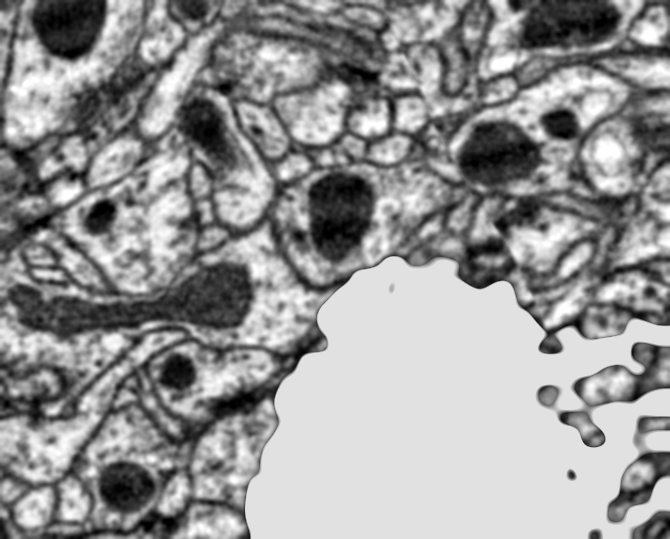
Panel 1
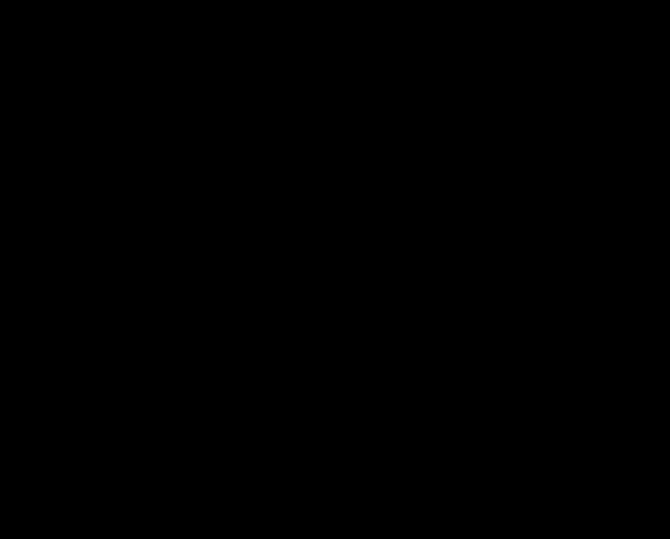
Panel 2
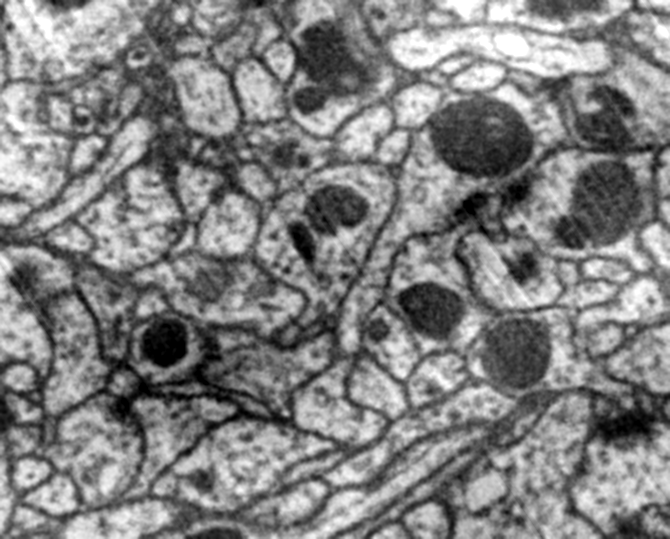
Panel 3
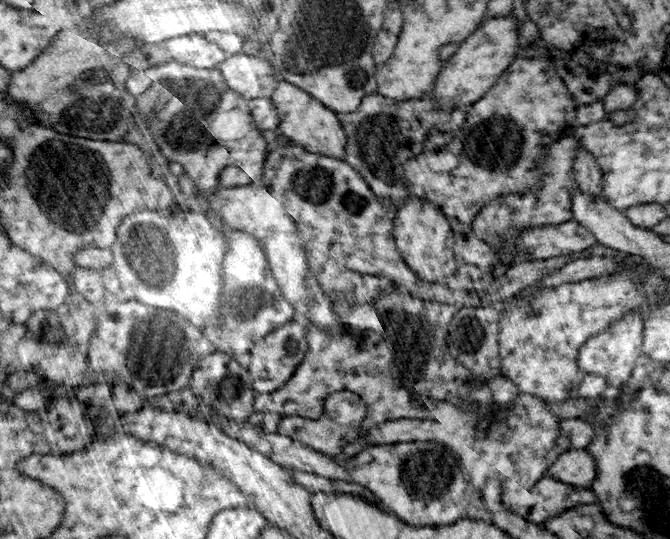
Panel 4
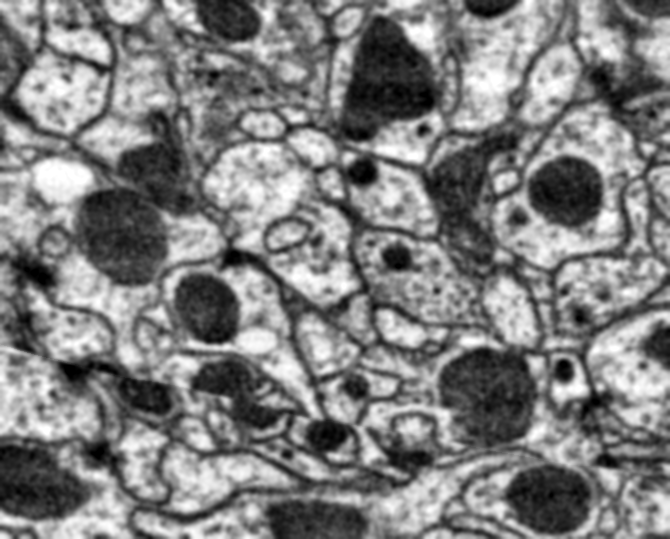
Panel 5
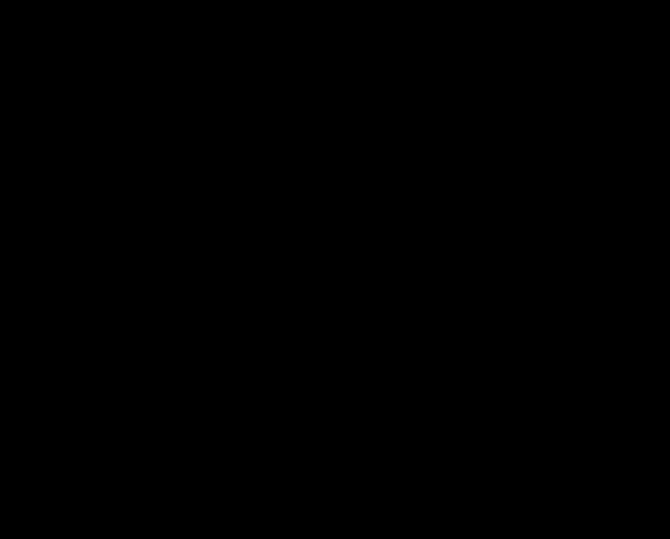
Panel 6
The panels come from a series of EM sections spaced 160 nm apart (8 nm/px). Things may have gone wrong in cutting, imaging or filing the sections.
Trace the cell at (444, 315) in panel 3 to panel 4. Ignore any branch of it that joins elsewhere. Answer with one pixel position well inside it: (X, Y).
(250, 302)

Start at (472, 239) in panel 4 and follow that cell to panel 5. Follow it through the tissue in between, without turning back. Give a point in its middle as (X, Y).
(459, 174)

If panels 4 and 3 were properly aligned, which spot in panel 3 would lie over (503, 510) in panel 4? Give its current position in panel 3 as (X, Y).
(138, 484)

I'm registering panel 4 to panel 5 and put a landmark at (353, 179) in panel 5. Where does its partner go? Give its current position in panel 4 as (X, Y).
(284, 108)

